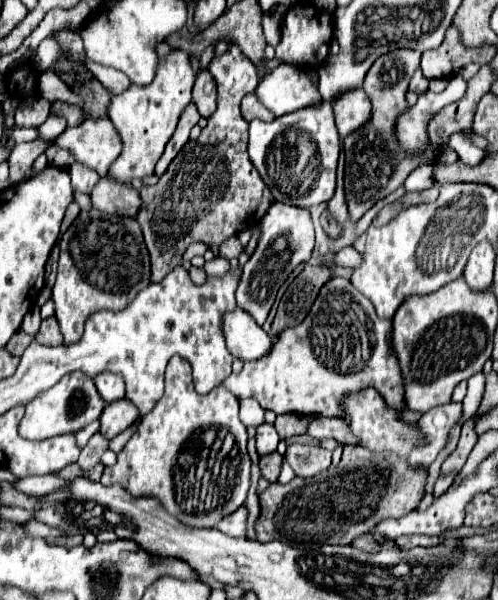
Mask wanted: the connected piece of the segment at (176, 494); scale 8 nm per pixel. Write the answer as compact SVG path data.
M180 356L170 358L164 382L164 396L146 416L142 416L138 430L118 454L116 464L104 470L102 484L120 484L134 496L154 496L162 502L168 514L180 518L182 524L214 528L226 514L232 514L244 504L250 488L250 458L246 452L246 428L238 418L238 398L224 386L214 388L206 396L198 396L192 382L192 368Z

